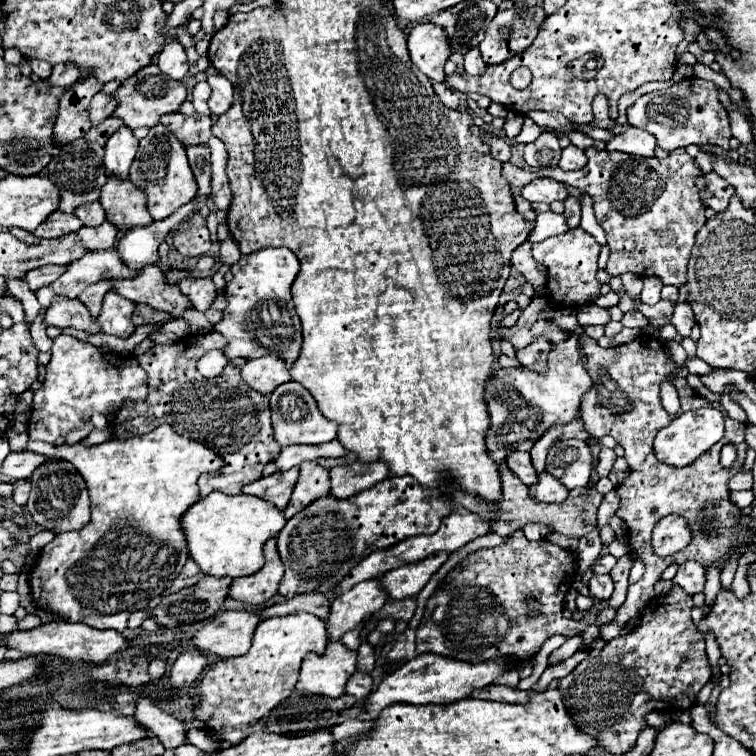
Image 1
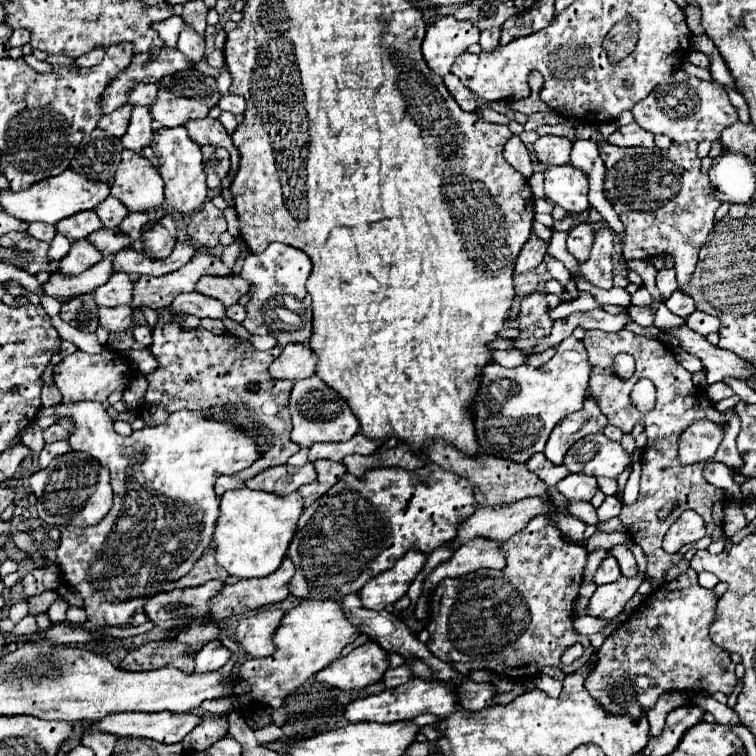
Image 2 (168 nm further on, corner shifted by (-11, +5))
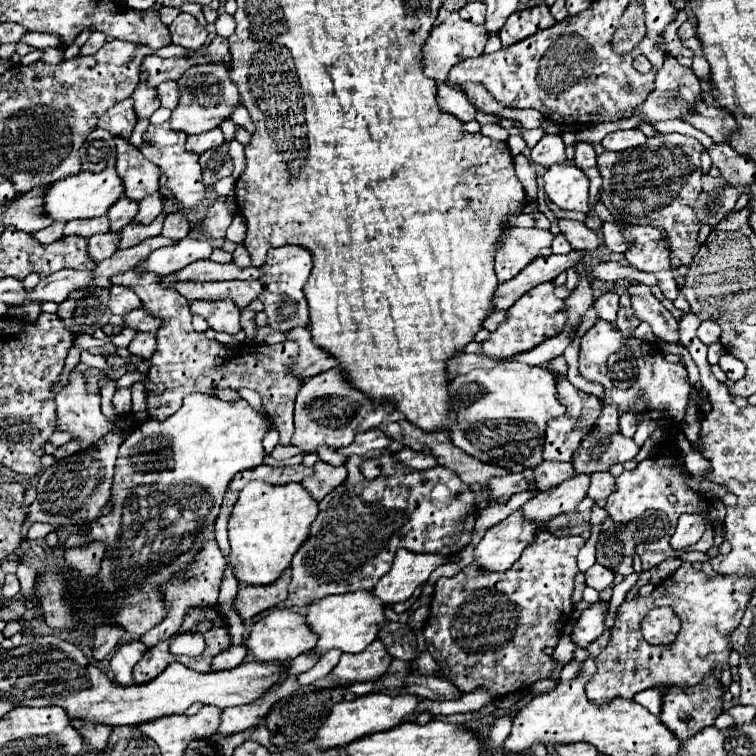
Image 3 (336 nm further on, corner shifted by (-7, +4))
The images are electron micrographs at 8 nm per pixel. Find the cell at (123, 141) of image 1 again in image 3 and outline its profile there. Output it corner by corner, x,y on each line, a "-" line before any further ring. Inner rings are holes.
145,78
143,82
139,84
139,88
133,92
133,100
135,100
135,112
137,112
137,118
151,118
151,114
161,106
159,104
159,98
155,94
157,90
147,86

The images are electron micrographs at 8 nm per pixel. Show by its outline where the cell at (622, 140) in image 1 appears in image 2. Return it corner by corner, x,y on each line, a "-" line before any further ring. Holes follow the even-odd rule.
637,123
619,127
615,133
609,135
607,141
611,145
619,145
619,147
655,147
653,133
641,129

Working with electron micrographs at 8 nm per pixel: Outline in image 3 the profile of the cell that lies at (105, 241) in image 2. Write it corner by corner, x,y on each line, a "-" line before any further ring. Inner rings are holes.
157,216
157,218
155,218
151,224
147,224
147,226
137,224
137,222
129,224
125,230
119,232
119,234
121,234
119,248
131,248
131,246
135,246
135,244
139,244
139,242
143,242
143,240
147,240
147,238
159,236
161,230
163,230
163,220
165,220
165,216

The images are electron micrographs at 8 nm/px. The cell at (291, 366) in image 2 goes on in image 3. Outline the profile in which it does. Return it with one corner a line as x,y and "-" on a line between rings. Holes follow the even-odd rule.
307,326
295,328
287,334
289,340
295,340
299,344
299,358
293,364
293,372
299,378
311,378
317,376
321,372
327,372
335,366
339,366
339,360
333,358
327,350
323,350
321,346
317,346
311,338
311,332

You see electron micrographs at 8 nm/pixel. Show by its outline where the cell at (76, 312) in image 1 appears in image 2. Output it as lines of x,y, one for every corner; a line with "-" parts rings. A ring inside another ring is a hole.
129,305
113,307
113,309
99,307
99,311
97,311
99,327
105,327
109,333
125,331
125,329
133,327
133,323
131,323
131,313
133,313
133,309
131,309

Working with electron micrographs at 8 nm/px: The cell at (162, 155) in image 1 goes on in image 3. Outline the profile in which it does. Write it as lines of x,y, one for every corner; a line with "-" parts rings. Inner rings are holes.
165,122
161,126
149,126
149,130
143,134
143,144
139,150
147,160
157,164
167,174
167,188
175,194
177,202
183,208
193,208
205,198
205,186
203,186
199,156
185,150
185,140
187,140
185,132
177,132

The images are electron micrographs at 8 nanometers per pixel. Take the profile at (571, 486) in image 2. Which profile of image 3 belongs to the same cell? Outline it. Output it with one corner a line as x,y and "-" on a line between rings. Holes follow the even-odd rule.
595,472
591,476
591,486
589,486
587,496
591,500
609,498
615,492
615,486
617,486
617,478
615,476
611,476
609,472

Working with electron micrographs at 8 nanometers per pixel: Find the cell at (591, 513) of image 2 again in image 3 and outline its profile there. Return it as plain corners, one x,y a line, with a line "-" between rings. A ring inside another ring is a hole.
575,472
563,484
547,492
539,492
521,510
525,516
531,516
531,520
549,520
561,512
571,512
587,496
589,482
589,474

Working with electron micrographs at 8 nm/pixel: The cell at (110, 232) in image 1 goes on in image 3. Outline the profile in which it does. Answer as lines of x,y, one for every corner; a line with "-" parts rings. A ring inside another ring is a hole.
155,192
155,194
147,196
145,200
141,200
139,202
139,214
135,216
135,222
151,224
163,212
163,202
165,202
163,192

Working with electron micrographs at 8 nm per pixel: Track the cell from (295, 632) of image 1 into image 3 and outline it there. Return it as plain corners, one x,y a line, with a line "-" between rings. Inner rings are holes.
359,590
359,592
347,592
339,596
325,596
323,600
317,600
311,604
307,612
307,624
313,632
319,634
317,652
325,654
331,648
339,648
343,652
363,652
379,634
385,620
385,608
383,600
373,596
371,590

